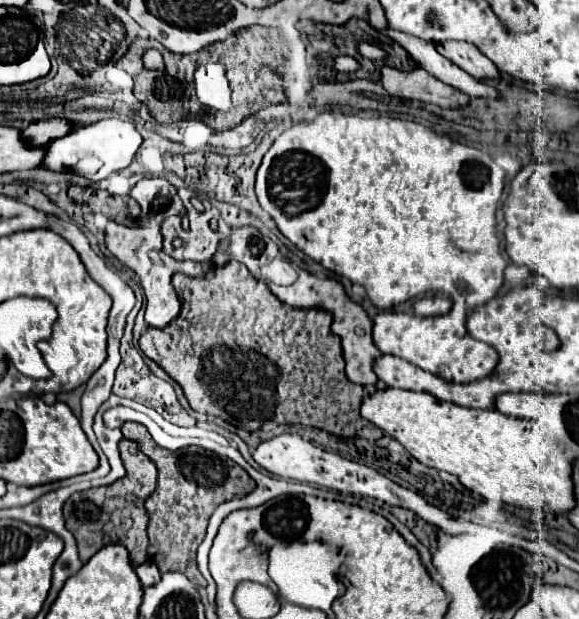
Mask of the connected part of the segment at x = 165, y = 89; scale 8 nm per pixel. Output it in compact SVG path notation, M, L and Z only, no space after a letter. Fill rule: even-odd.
M134 39L134 43L128 47L126 55L122 59L116 61L116 65L120 69L124 69L126 73L132 75L136 87L134 87L134 95L146 103L146 107L150 109L152 117L158 119L160 123L174 123L174 121L180 121L180 119L200 119L202 109L200 109L200 103L196 99L196 93L194 93L194 71L198 67L200 59L198 55L174 55L170 53L168 49L164 49L158 41L152 41L152 39ZM146 49L158 49L164 57L164 71L156 71L156 69L146 69L142 65L142 53Z

